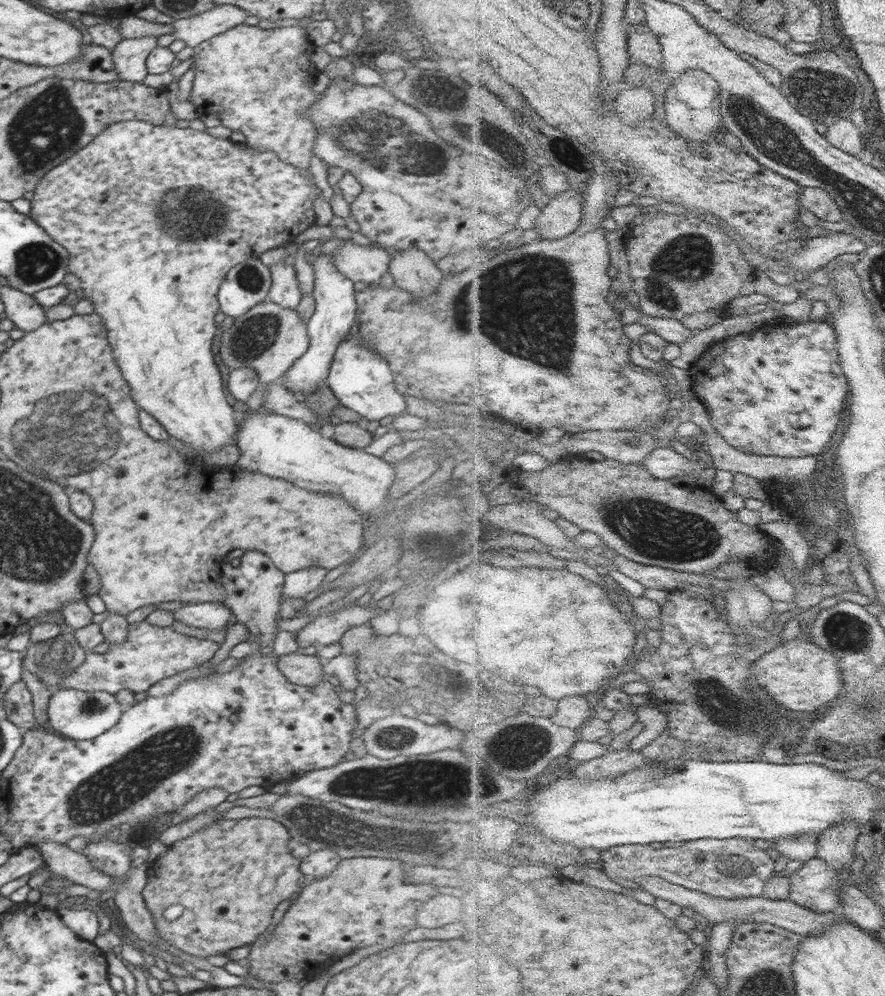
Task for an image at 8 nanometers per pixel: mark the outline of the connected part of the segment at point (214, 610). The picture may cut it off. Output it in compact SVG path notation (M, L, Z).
M204 602L192 606L184 606L180 610L173 611L176 621L197 629L208 629L223 633L233 617L231 611L220 602Z

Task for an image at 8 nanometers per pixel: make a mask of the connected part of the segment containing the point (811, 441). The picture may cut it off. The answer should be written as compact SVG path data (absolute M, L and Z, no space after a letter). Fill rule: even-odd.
M828 321L796 324L796 334L746 333L726 337L711 345L688 370L696 379L697 398L711 415L712 425L736 448L766 456L812 456L822 454L836 434L851 380L841 363L838 333Z

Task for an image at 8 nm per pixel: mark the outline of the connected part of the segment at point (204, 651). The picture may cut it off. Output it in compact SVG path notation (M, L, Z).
M136 622L129 624L128 637L124 643L118 643L109 646L106 654L95 654L88 652L84 664L74 669L72 674L67 672L66 678L60 680L55 688L75 688L76 690L86 691L104 691L115 695L119 690L128 689L133 693L147 692L152 684L174 676L178 673L189 669L198 668L199 665L208 663L219 650L219 642L217 638L212 640L198 640L198 638L190 638L175 632L173 627L159 628L148 624L148 622Z

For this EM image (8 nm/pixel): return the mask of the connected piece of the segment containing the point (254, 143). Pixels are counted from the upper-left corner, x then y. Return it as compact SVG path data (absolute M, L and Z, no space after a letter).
M296 21L273 29L237 24L195 47L192 58L198 65L193 80L194 89L190 91L187 100L194 107L202 110L206 107L209 112L219 115L224 127L243 133L247 138L248 147L275 153L278 159L292 166L309 168L317 130L304 112L321 97L312 90L310 81L313 78L308 74L308 57L313 51L313 45L308 32Z

